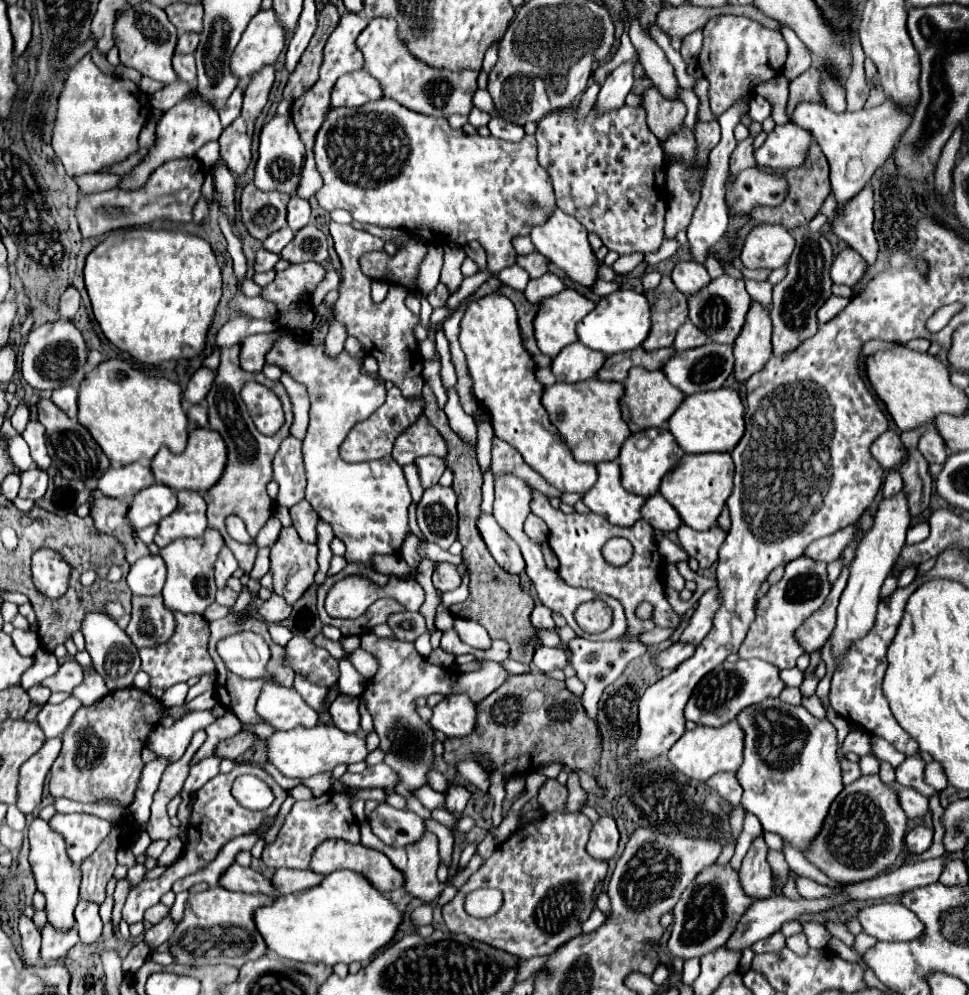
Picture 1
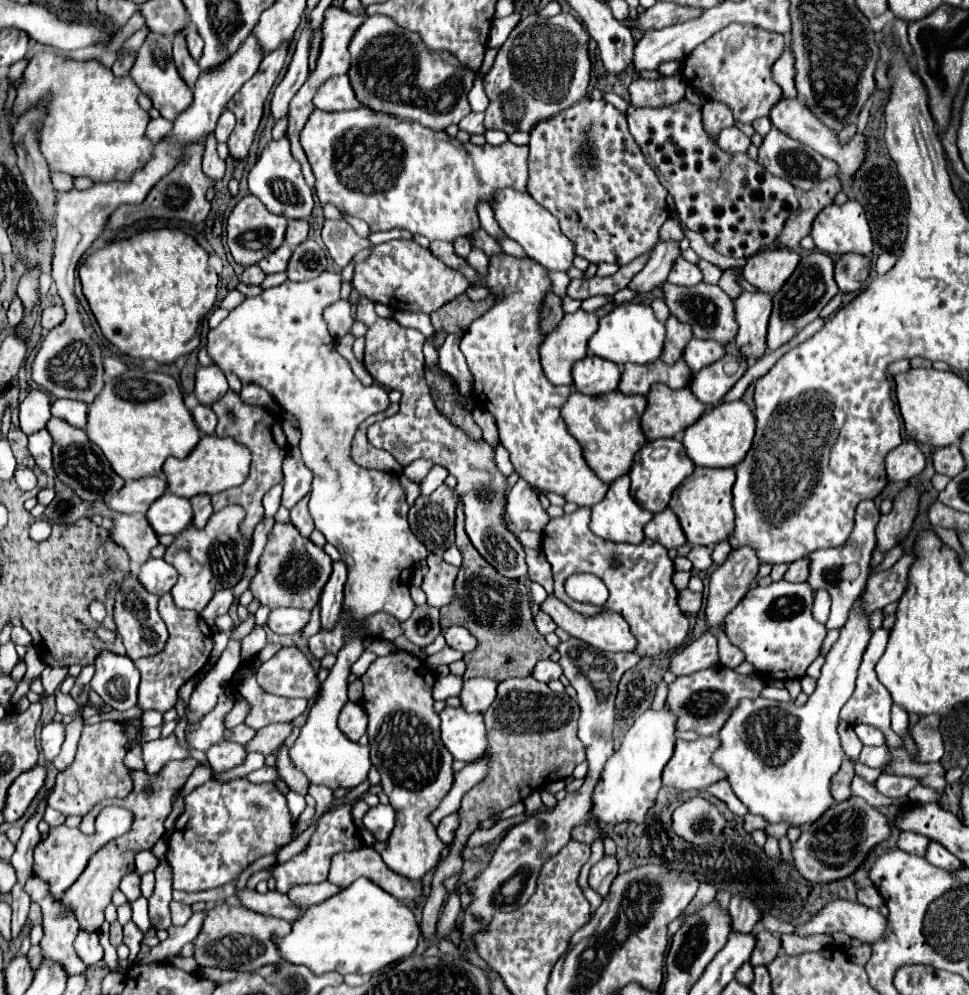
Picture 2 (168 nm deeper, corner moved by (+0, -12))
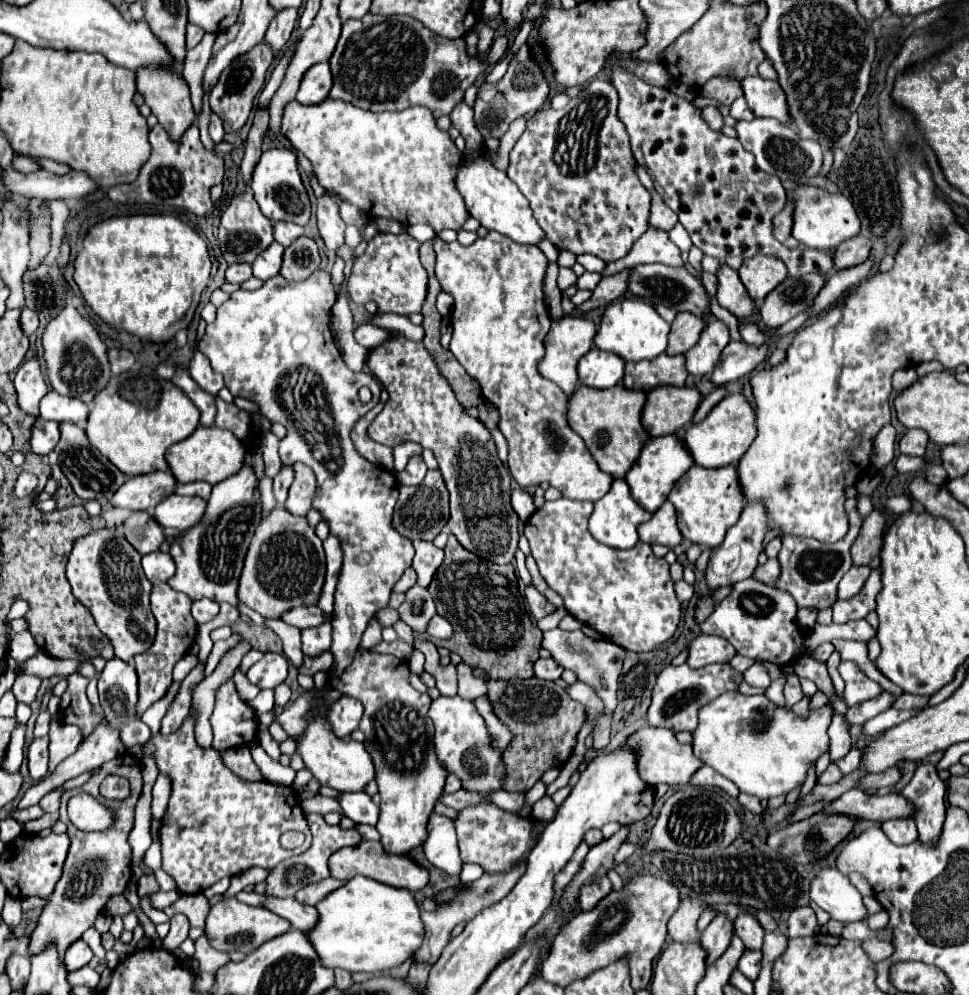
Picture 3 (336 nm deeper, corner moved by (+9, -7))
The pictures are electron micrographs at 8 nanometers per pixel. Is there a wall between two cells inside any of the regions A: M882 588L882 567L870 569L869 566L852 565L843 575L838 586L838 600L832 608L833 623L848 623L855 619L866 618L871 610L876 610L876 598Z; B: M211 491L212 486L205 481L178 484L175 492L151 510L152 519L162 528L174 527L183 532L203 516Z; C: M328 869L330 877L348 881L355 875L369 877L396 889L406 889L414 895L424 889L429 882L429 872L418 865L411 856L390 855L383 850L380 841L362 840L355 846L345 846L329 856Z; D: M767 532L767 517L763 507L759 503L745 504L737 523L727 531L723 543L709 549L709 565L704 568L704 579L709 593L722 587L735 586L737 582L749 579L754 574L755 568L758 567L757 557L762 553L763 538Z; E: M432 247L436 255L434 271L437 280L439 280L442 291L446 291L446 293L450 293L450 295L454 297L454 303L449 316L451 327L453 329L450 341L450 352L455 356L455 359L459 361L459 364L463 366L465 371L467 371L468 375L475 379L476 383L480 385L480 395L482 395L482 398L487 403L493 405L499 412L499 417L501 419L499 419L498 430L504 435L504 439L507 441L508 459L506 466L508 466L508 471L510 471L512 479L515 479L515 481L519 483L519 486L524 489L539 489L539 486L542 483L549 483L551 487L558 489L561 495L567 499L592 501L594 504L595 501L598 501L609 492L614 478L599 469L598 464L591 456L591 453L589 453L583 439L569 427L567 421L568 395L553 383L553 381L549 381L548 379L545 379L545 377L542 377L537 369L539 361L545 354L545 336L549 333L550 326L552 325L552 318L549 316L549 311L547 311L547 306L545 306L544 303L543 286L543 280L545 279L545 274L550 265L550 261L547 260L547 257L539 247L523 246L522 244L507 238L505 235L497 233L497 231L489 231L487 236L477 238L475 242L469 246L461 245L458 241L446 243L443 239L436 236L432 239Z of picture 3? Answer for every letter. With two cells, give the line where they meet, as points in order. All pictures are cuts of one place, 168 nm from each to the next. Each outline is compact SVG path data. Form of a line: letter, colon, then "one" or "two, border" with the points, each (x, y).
A: two, border (872, 569), (857, 592), (846, 598), (838, 599)
B: two, border (174, 492), (190, 496), (205, 500)
C: one
D: one
E: one

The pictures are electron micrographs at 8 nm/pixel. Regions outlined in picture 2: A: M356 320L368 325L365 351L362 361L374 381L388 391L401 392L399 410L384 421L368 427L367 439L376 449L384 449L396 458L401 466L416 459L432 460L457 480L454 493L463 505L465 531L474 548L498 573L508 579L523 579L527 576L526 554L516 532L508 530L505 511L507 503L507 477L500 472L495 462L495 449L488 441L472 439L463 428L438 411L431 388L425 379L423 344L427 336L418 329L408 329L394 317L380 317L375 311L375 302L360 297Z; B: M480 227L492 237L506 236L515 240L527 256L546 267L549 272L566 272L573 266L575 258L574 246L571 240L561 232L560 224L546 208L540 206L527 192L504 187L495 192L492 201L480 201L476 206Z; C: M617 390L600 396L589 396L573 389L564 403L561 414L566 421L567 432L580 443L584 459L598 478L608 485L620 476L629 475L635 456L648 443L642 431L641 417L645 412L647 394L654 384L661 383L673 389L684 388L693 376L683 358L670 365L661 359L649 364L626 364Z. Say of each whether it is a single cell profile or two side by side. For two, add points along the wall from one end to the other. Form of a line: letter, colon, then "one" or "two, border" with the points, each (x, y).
A: one
B: two, border (489, 202), (493, 217), (505, 235)
C: two, border (617, 390), (627, 394), (642, 394), (645, 396)

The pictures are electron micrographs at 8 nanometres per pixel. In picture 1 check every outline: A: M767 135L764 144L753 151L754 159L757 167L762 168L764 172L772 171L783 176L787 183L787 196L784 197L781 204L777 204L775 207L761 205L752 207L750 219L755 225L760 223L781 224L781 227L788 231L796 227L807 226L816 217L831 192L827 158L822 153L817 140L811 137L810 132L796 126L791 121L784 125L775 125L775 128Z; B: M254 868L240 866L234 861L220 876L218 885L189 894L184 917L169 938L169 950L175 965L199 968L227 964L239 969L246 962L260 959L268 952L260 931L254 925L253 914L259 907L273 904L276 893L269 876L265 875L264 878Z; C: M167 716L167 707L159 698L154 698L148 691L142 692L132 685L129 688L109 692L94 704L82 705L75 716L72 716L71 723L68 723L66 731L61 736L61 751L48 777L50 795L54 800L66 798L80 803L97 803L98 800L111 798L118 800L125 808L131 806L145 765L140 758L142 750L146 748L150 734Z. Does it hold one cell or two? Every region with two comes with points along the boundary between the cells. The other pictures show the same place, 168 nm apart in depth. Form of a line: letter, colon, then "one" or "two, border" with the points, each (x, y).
A: two, border (812, 138), (806, 152), (806, 157), (798, 167), (770, 169), (764, 166), (762, 168)
B: two, border (218, 885), (232, 891), (266, 893), (273, 898)
C: one

